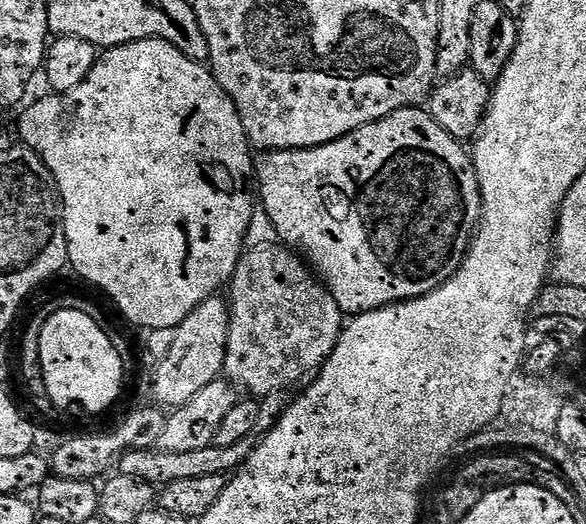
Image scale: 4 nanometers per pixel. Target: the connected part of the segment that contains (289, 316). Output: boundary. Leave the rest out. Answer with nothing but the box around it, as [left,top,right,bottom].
[224,244,343,399]

